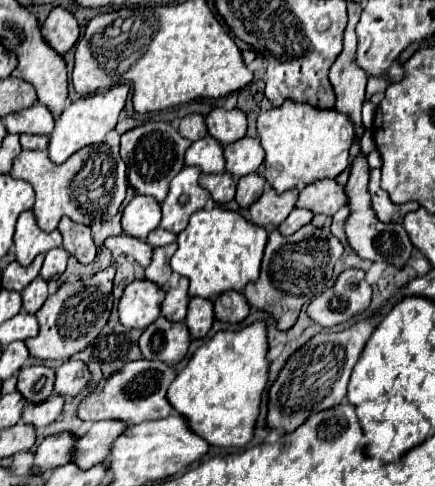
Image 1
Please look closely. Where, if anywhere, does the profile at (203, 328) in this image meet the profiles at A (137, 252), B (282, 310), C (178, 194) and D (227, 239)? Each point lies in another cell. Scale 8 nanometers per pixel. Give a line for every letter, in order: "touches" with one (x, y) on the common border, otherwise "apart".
A: apart
B: apart
C: apart
D: touches (202, 298)

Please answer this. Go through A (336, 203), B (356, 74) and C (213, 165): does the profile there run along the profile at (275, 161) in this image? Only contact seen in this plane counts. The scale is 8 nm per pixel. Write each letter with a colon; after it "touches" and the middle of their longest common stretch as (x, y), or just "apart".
A: touches (317, 181)
B: touches (348, 120)
C: apart

